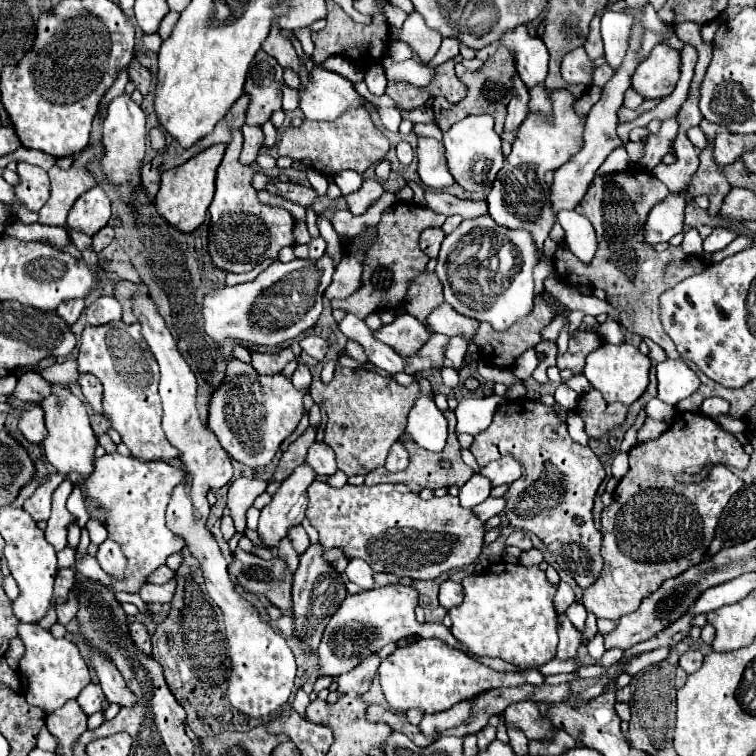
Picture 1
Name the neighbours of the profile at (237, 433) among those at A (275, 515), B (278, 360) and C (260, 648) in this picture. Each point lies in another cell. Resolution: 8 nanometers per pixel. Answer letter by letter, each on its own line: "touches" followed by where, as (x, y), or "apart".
A: apart
B: touches (262, 373)
C: touches (218, 440)

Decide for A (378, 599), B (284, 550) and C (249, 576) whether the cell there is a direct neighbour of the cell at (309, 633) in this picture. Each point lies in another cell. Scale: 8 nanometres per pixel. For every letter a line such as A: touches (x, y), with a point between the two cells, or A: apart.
A: touches (328, 622)
B: touches (297, 564)
C: touches (290, 592)

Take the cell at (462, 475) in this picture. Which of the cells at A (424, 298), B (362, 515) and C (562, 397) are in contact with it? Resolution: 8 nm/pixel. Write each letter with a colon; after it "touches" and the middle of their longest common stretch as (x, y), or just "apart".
A: apart
B: touches (393, 483)
C: apart

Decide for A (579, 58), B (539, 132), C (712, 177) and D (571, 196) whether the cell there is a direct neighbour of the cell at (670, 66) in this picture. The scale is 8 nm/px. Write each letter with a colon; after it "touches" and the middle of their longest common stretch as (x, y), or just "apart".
A: apart
B: apart
C: apart
D: touches (632, 75)

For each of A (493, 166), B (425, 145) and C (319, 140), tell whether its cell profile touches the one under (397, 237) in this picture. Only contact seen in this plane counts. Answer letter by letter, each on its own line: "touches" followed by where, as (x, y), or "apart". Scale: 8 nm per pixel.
A: apart
B: apart
C: apart

